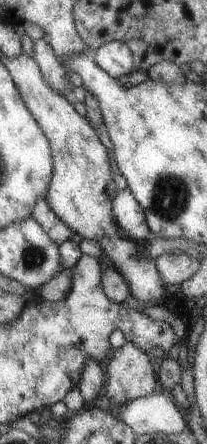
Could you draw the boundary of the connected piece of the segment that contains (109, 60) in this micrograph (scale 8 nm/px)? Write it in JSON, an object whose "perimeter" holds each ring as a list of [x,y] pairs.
{"perimeter":[[[110,41],[93,52],[95,63],[111,77],[128,75],[133,70],[134,56],[123,42]]]}

